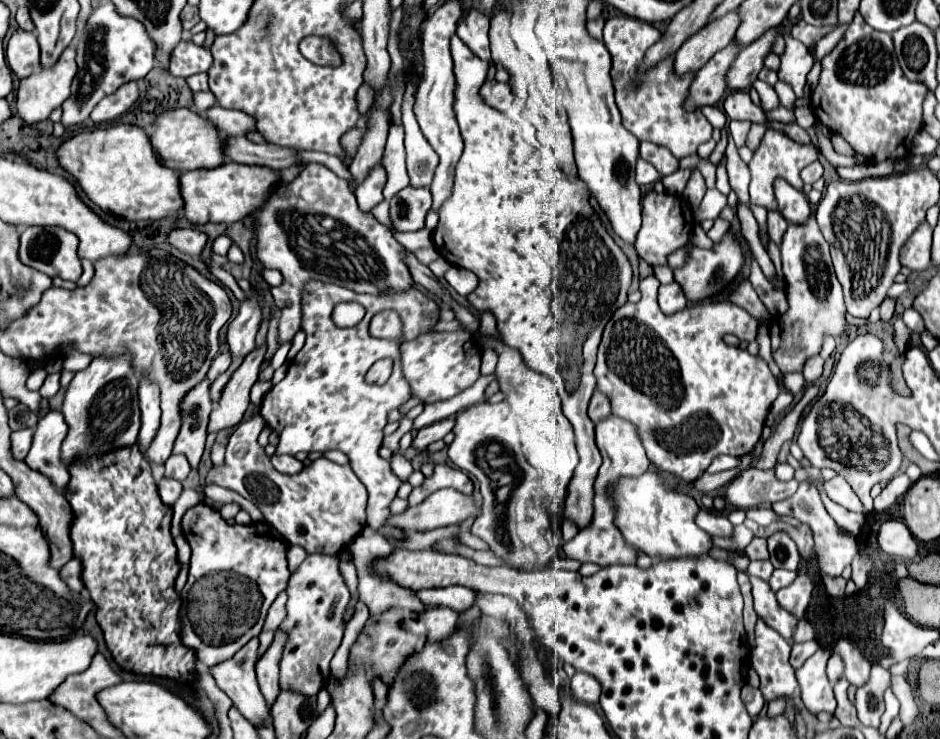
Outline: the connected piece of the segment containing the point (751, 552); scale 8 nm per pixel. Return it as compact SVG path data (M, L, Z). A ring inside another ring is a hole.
M755 537L755 539L745 547L745 553L747 553L749 559L767 559L767 557L769 557L769 553L767 553L767 541Z

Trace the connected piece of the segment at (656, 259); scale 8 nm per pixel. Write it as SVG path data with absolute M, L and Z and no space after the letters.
M649 191L643 199L643 225L635 241L635 249L641 259L645 259L649 265L667 265L667 255L673 253L675 249L681 249L687 245L689 235L685 235L685 217L683 217L683 207L687 207L679 197L663 193L657 195Z

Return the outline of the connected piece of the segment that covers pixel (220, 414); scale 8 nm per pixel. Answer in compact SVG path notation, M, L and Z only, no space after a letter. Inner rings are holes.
M263 343L259 349L253 349L241 363L241 367L231 375L231 381L225 385L223 395L219 399L219 405L211 411L209 431L221 431L225 427L239 425L247 407L249 407L249 391L259 375L259 365L265 359L267 343Z

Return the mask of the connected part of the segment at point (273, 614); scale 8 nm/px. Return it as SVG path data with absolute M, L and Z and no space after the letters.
M279 593L279 597L273 601L273 605L271 605L269 613L267 613L263 631L277 630L277 627L279 627L286 616L285 603L287 603L287 593Z

